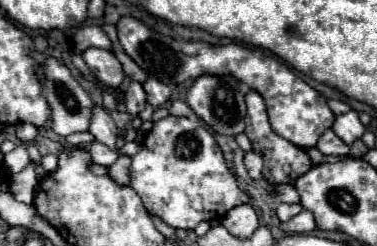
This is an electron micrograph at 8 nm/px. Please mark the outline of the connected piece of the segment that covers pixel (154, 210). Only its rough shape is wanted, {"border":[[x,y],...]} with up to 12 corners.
{"border":[[197,118],[155,122],[131,188],[171,228],[249,202]]}

